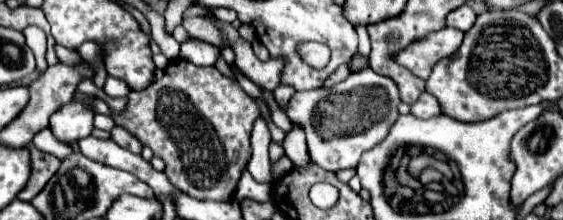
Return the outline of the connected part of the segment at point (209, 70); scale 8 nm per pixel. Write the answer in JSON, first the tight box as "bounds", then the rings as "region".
{"bounds":[113,58,261,200],"region":[[[173,58],[161,80],[153,82],[141,92],[129,94],[129,106],[123,114],[113,114],[117,126],[123,126],[133,136],[137,136],[145,146],[153,150],[155,156],[163,158],[165,174],[173,186],[179,186],[185,194],[197,200],[231,200],[237,182],[251,160],[251,128],[261,116],[257,102],[243,92],[243,88],[231,78],[223,76],[215,66],[195,66],[183,58]]]}

